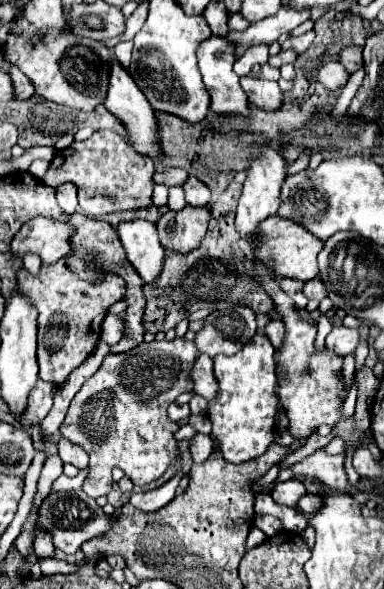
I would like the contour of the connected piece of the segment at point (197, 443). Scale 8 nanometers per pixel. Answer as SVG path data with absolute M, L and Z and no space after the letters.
M198 433L196 437L192 437L190 451L192 451L194 463L204 463L210 457L210 453L212 453L212 439L210 439L210 435Z

